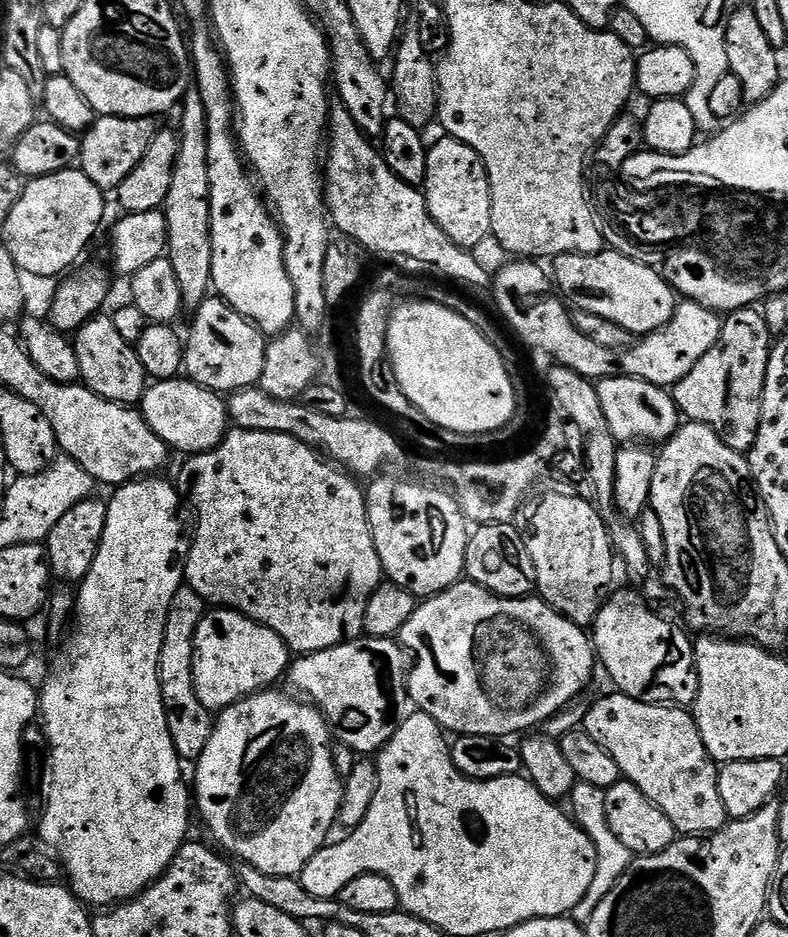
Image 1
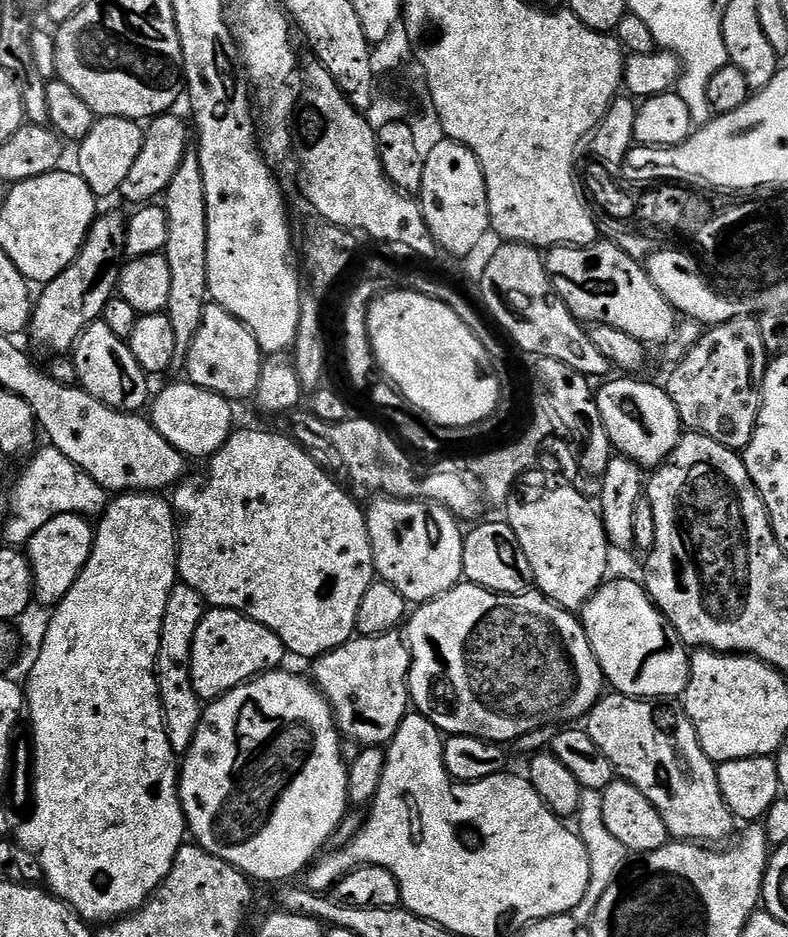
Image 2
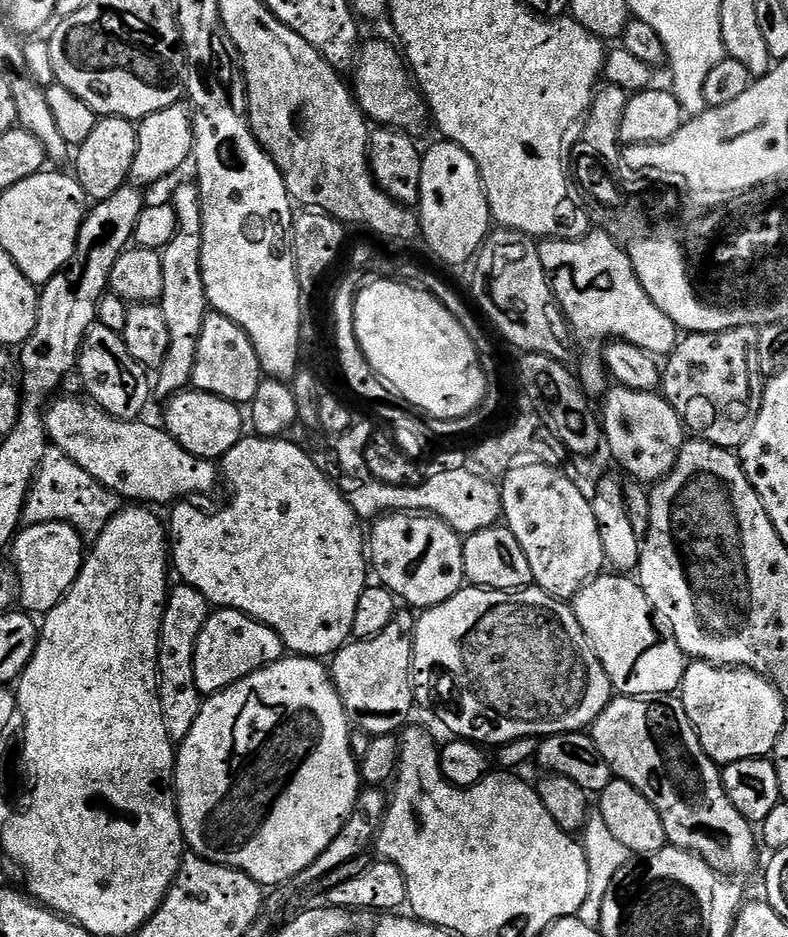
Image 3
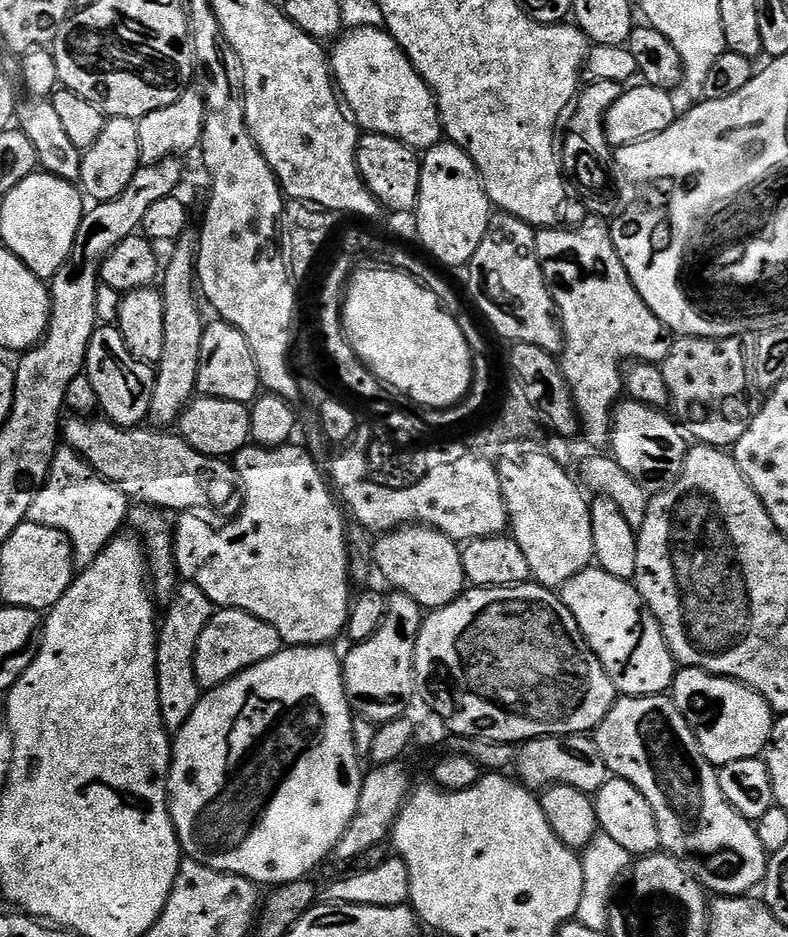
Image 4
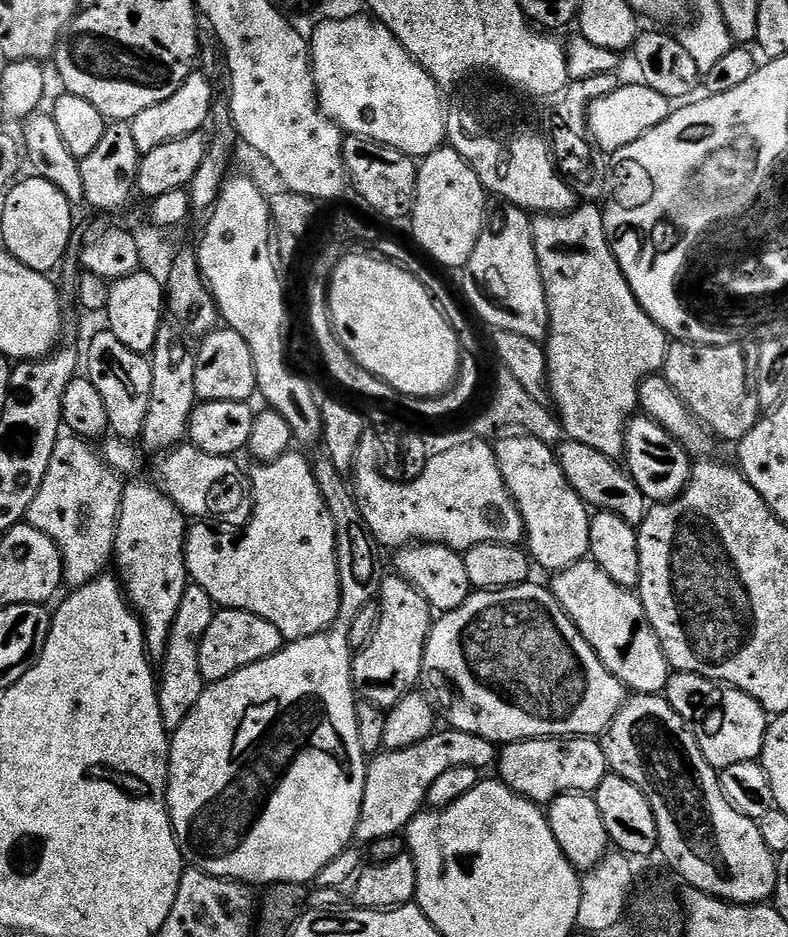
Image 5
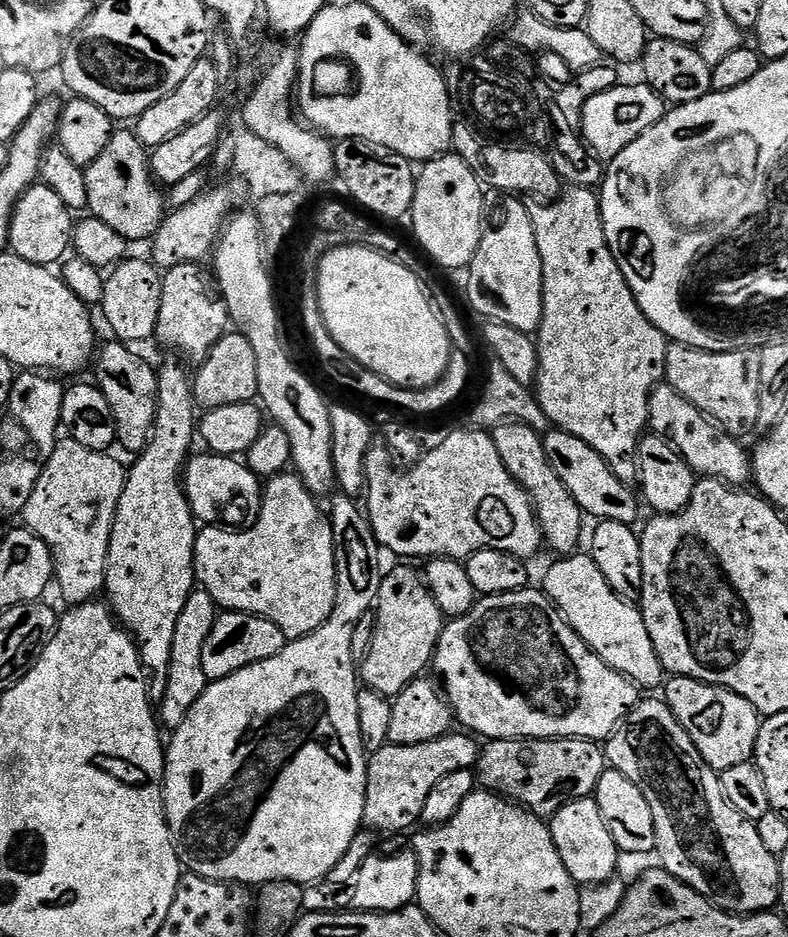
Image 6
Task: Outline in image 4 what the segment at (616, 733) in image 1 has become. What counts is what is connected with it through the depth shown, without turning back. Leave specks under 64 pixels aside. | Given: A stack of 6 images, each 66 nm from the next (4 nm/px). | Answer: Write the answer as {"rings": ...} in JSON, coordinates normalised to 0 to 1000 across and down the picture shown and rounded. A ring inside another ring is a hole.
{"rings":[[[841,742],[787,743],[782,750],[778,751],[777,757],[769,762],[769,766],[754,778],[754,789],[759,800],[764,805],[764,809],[769,813],[773,825],[778,829],[803,837],[815,847],[815,852],[820,852],[820,856],[825,856],[825,864],[830,864],[830,873],[835,877],[835,894],[838,895],[839,906],[846,912],[857,914],[859,918],[867,920],[873,930],[882,935],[883,940],[887,943],[892,943],[900,953],[907,954],[910,957],[943,956],[953,953],[956,951],[953,948],[963,949],[968,945],[970,935],[975,931],[977,910],[967,903],[967,899],[962,899],[958,878],[948,875],[942,869],[937,869],[937,864],[931,864],[931,860],[926,860],[926,856],[921,856],[921,847],[916,847],[912,823],[891,805],[886,792],[878,785],[878,780],[871,771],[871,766],[865,766],[865,762],[858,756],[857,751],[849,749]]]}

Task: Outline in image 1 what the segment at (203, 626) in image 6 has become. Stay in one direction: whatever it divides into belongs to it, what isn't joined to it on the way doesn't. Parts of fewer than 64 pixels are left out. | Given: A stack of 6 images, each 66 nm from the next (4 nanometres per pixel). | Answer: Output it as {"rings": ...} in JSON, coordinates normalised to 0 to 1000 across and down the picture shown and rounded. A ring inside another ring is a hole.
{"rings":[[[231,625],[226,634],[221,634],[221,642],[216,647],[216,655],[211,660],[211,677],[206,685],[203,699],[203,736],[208,746],[208,761],[213,764],[216,788],[221,792],[223,803],[230,812],[247,813],[254,810],[256,800],[261,800],[261,792],[269,787],[272,764],[265,757],[251,749],[249,737],[244,732],[244,702],[249,673],[261,655],[261,642],[245,628]]]}

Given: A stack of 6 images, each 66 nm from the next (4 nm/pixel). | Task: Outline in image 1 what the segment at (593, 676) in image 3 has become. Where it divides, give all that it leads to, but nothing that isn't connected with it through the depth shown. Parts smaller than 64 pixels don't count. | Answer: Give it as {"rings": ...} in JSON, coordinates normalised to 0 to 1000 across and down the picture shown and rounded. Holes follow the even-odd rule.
{"rings":[[[598,621],[577,623],[539,639],[505,683],[528,703],[515,721],[522,750],[556,769],[565,782],[579,785],[650,788],[654,781],[684,778],[693,766],[732,746],[751,726],[754,688],[737,667],[704,653],[689,638],[628,636]]]}

